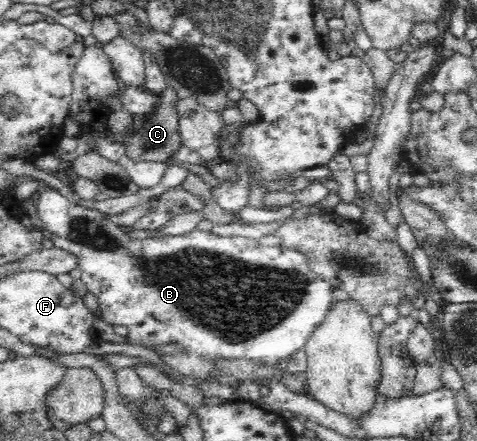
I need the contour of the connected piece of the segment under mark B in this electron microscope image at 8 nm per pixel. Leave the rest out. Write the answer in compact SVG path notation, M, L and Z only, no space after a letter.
M43 186L41 196L37 200L36 208L39 218L45 227L45 231L51 234L51 241L56 248L67 250L78 257L78 268L82 276L81 279L88 292L92 293L97 302L101 316L112 326L126 326L129 329L128 338L133 338L139 346L153 346L161 342L179 342L186 348L185 354L181 356L161 356L161 361L177 370L180 374L191 377L195 380L205 380L209 376L216 375L212 364L204 363L205 360L218 358L242 358L245 360L259 361L265 366L279 366L281 362L289 361L290 357L298 351L304 350L307 342L313 334L323 325L327 314L331 312L335 304L334 286L321 279L315 272L309 269L307 260L297 250L286 248L285 246L262 246L259 240L245 238L243 236L215 236L211 232L203 230L193 230L182 236L167 236L161 239L136 240L128 236L125 228L116 226L111 221L104 218L104 215L97 210L88 210L83 206L73 204L60 194L58 190Z

